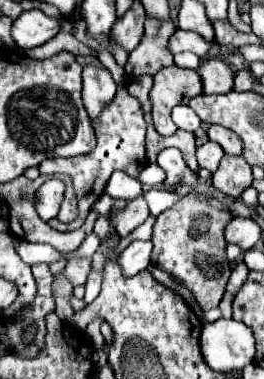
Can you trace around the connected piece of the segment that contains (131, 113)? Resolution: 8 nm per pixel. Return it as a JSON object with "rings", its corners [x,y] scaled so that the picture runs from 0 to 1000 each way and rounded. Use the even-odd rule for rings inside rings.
{"rings":[[[473,227],[443,232],[428,269],[413,269],[398,280],[383,306],[360,311],[348,330],[371,367],[367,385],[345,396],[345,406],[277,412],[277,417],[193,417],[193,422],[163,422],[148,433],[155,459],[261,459],[277,470],[277,485],[284,485],[284,501],[292,501],[292,538],[299,538],[292,580],[277,580],[261,591],[239,591],[208,575],[186,580],[186,591],[223,612],[261,612],[261,607],[307,602],[307,591],[322,586],[322,575],[330,575],[330,565],[352,544],[352,533],[383,522],[398,485],[436,449],[466,449],[489,464],[519,470],[527,449],[542,449],[557,438],[557,412],[549,412],[549,338],[557,338],[557,327],[542,317],[542,290],[534,290],[527,264],[489,253]]]}

